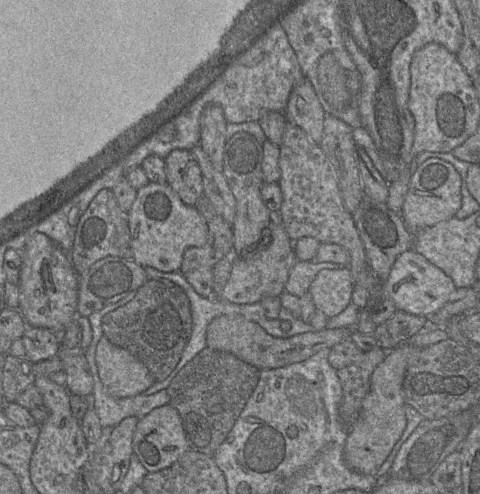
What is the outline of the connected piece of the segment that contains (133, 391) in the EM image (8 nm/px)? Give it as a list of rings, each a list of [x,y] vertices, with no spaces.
[[[105,336],[97,344],[96,362],[103,386],[113,397],[135,396],[154,384],[142,361],[128,350],[112,344]]]

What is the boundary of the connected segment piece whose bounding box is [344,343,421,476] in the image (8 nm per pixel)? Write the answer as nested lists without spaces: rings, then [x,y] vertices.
[[[402,343],[388,351],[385,359],[373,371],[370,390],[362,401],[357,419],[349,428],[345,443],[344,460],[350,469],[361,474],[376,476],[402,436],[407,425],[403,381],[410,357],[419,355],[420,351],[420,347]]]

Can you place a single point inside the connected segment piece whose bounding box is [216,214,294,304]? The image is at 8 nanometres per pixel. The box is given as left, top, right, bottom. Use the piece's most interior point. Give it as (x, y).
(262, 271)

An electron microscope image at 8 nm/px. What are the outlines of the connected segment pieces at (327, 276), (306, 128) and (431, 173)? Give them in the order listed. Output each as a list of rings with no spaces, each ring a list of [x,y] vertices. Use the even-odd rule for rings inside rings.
[[[349,267],[322,269],[312,281],[308,293],[327,318],[341,313],[352,301],[353,277]]]
[[[306,78],[293,88],[284,115],[288,123],[300,127],[314,143],[320,144],[325,112],[313,86]]]
[[[429,158],[421,163],[411,175],[401,210],[406,227],[417,232],[455,217],[462,205],[461,183],[461,176],[451,163],[440,158]]]

